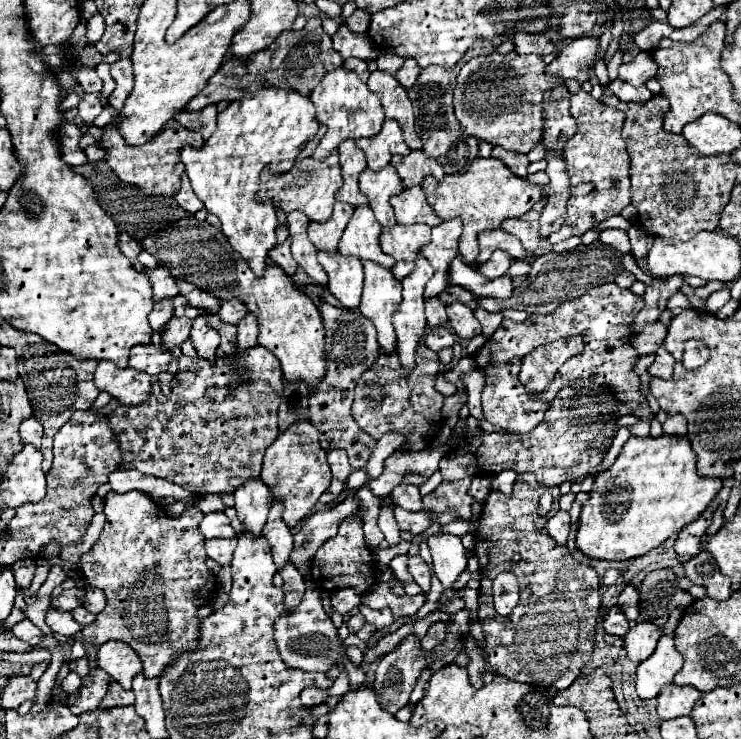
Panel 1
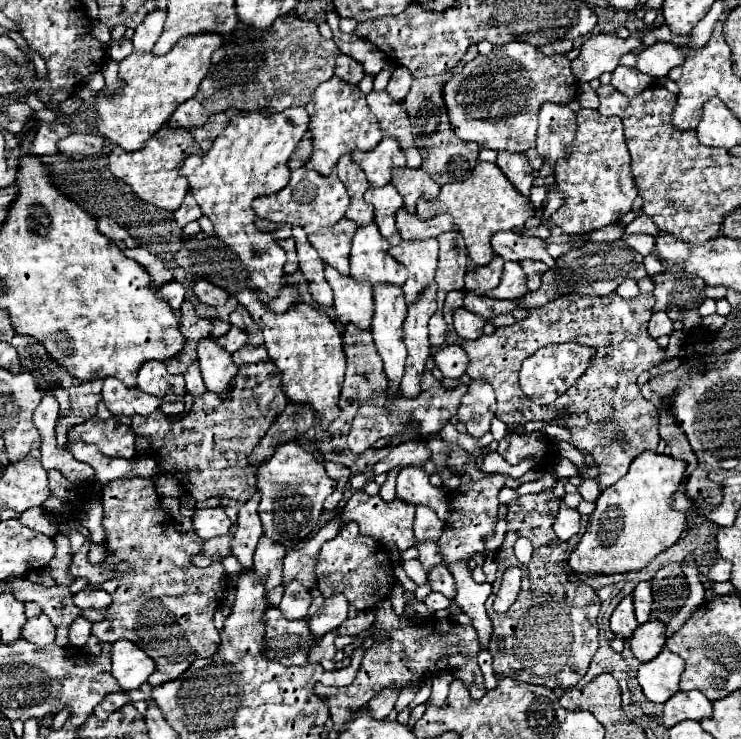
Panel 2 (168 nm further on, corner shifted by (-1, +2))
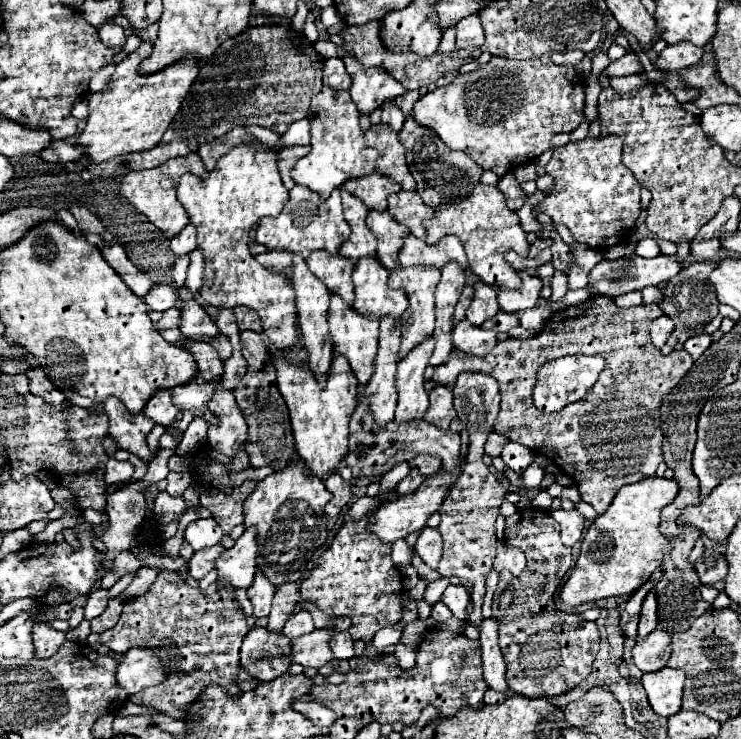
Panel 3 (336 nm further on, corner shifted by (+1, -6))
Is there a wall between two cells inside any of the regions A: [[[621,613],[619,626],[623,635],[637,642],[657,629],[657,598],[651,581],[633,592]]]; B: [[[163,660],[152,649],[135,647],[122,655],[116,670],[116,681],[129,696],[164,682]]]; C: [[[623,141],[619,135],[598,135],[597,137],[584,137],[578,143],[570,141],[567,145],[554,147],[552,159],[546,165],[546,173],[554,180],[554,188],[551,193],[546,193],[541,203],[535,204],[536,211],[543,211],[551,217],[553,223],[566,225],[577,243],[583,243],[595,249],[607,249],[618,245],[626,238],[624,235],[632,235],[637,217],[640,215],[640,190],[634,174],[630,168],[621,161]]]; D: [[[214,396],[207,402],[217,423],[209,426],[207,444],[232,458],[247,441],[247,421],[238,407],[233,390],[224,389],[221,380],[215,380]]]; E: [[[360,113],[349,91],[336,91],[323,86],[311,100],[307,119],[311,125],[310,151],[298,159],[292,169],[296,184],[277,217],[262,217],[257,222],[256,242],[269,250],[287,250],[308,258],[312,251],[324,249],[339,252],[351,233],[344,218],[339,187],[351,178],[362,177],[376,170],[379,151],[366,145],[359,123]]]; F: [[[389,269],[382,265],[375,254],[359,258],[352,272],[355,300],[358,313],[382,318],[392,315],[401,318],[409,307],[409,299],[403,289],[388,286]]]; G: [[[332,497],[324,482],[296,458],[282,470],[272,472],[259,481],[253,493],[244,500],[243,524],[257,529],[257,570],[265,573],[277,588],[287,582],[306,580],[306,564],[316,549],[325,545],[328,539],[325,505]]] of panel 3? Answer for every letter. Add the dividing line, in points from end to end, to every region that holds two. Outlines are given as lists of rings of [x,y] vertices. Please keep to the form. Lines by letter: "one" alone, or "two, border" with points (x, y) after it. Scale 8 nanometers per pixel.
A: two, border (653, 589), (645, 595), (640, 605), (636, 625), (637, 639)
B: one
C: one
D: one
E: two, border (296, 184), (301, 184), (314, 190), (321, 197), (327, 197), (335, 188), (338, 188)
F: one
G: one

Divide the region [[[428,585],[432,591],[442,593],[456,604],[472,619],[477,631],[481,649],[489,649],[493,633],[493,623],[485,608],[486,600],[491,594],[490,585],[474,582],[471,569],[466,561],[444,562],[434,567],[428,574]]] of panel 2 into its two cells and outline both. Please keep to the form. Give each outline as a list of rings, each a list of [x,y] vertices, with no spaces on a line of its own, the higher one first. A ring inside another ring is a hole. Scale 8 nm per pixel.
[[[466,561],[449,562],[447,567],[449,572],[452,572],[451,577],[457,588],[456,598],[453,598],[453,601],[472,619],[471,624],[477,631],[481,649],[489,649],[493,623],[487,615],[485,604],[491,594],[491,586],[474,582]]]
[[[442,562],[428,574],[428,585],[432,591],[442,593],[448,600],[453,600],[456,598],[457,588],[451,576],[452,572],[449,572],[447,564]]]

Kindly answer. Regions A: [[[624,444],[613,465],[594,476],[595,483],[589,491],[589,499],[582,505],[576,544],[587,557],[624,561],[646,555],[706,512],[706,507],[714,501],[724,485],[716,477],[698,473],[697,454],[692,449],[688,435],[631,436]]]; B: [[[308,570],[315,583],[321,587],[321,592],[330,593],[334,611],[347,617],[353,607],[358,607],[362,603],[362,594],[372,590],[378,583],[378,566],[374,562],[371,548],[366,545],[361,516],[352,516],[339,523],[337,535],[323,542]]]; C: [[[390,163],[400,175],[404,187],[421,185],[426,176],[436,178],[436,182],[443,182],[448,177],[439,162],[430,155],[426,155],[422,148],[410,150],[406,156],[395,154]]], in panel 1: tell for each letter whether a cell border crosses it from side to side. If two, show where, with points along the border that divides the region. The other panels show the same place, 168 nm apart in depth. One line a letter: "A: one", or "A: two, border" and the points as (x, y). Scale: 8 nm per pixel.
A: one
B: two, border (330, 593), (339, 588), (351, 587), (361, 594)
C: one

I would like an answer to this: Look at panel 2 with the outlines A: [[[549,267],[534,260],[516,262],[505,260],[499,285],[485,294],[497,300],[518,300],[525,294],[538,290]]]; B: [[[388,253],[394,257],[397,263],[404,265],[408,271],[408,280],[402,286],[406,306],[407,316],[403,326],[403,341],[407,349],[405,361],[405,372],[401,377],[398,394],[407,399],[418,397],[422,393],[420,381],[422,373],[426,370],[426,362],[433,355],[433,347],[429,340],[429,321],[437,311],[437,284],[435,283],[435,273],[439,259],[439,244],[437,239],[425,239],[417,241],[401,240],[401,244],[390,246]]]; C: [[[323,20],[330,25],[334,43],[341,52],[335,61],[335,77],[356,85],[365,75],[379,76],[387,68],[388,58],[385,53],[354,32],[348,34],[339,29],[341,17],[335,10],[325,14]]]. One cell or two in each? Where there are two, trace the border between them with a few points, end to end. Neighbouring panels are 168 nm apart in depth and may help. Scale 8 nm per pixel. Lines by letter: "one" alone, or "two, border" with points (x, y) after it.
A: two, border (520, 262), (519, 265), (526, 274), (526, 285), (529, 291)
B: two, border (434, 282), (431, 281), (417, 295), (416, 299), (407, 306)
C: two, border (341, 54), (347, 54), (354, 59), (365, 74)

